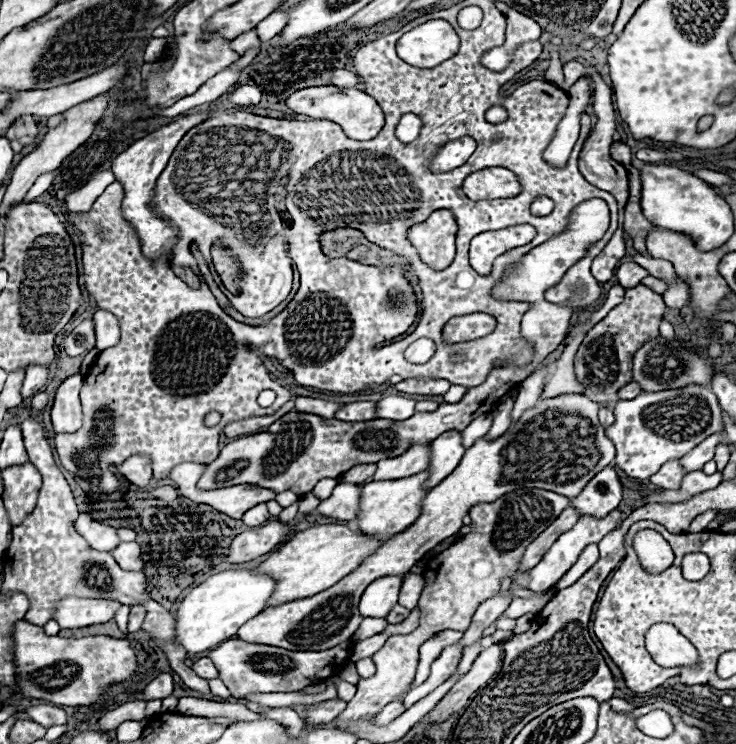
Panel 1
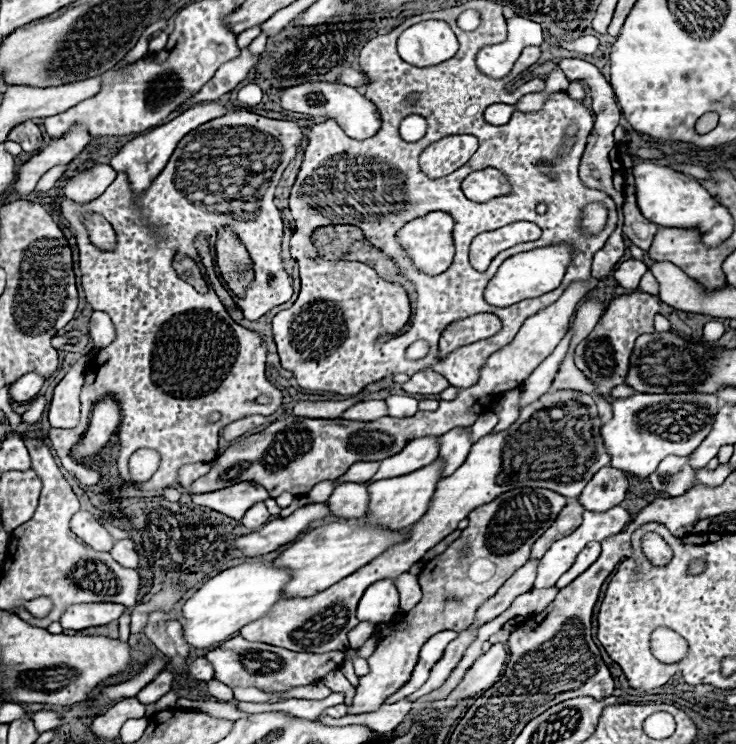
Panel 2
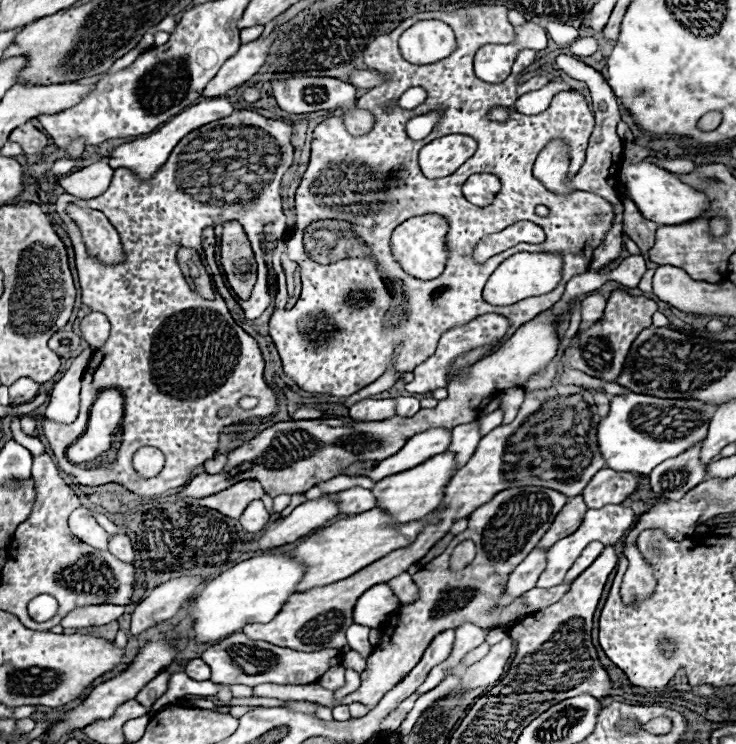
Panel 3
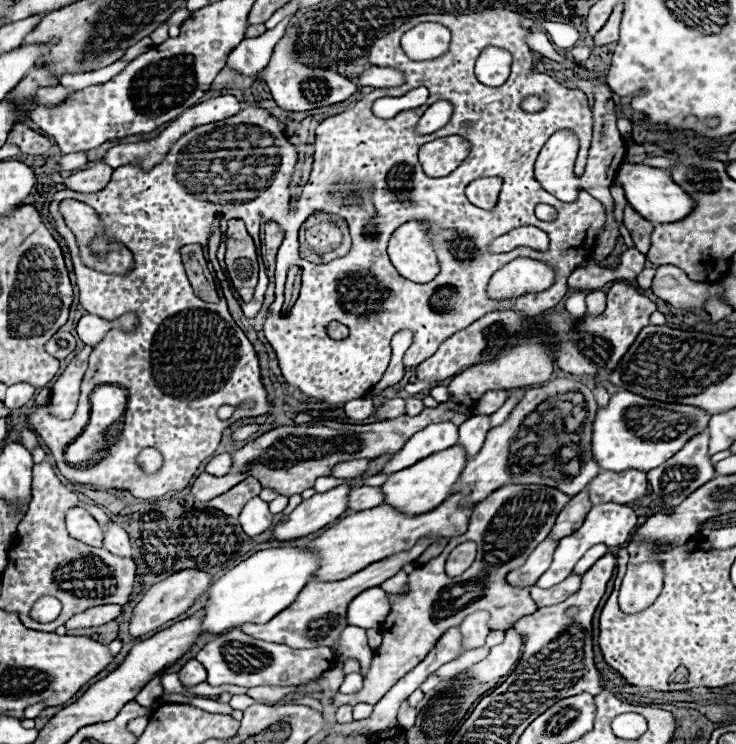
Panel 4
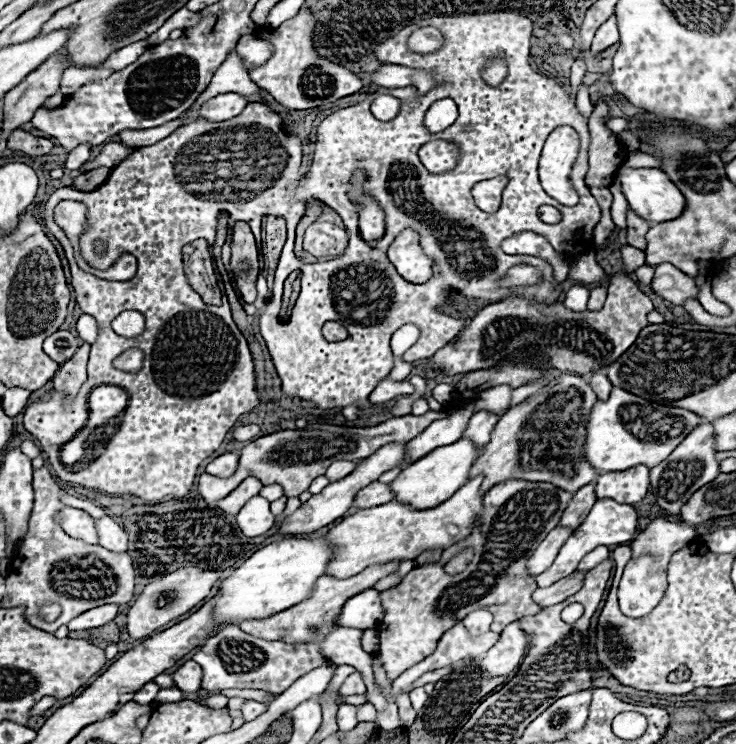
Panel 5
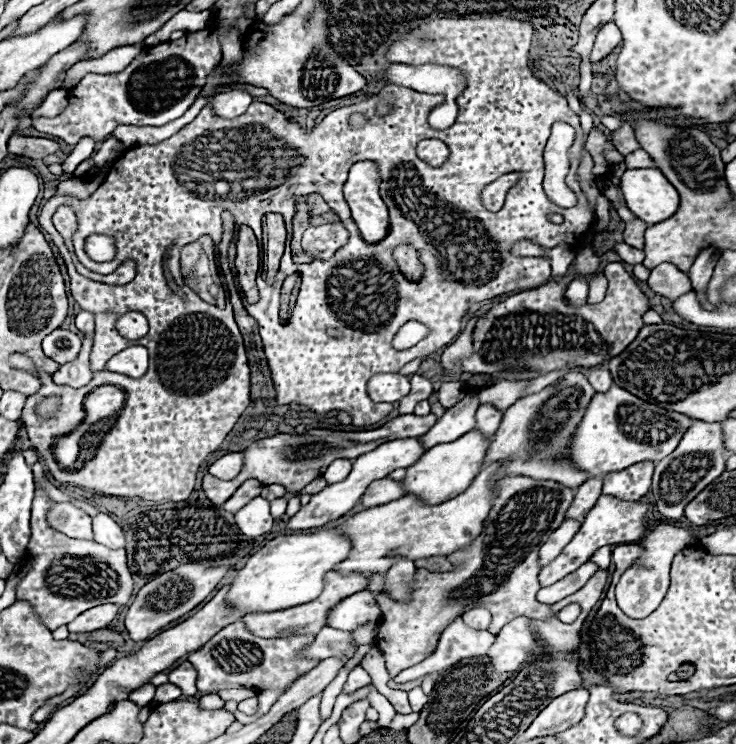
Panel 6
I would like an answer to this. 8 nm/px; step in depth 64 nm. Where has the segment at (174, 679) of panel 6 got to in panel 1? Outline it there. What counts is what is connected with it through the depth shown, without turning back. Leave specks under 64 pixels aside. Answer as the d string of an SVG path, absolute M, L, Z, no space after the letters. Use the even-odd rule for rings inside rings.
M200 658L194 666L194 672L206 680L212 680L212 678L218 678L218 668L214 666L214 662L210 658Z

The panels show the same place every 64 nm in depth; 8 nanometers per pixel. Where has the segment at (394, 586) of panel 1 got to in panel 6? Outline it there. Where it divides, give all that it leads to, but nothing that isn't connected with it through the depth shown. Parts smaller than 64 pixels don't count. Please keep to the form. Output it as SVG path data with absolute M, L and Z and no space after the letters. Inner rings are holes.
M362 590L344 598L340 604L334 606L334 610L330 610L328 626L340 630L354 630L360 628L360 624L368 624L378 618L380 606L376 604L374 594L370 590Z

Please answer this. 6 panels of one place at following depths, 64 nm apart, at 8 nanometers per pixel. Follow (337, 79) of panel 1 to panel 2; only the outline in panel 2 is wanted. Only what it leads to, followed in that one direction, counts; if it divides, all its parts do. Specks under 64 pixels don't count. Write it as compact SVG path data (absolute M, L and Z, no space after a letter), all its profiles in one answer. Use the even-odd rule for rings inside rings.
M346 68L344 72L340 72L338 82L344 84L344 86L354 86L354 88L358 88L358 86L368 84L368 78L366 78L362 72L356 72L356 70L352 70L352 68Z

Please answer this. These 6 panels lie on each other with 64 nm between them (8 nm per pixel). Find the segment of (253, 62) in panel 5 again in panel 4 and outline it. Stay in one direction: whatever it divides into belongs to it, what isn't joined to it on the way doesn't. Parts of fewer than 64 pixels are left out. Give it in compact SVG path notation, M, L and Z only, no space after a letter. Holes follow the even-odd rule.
M287 16L274 29L264 32L258 38L244 38L238 48L228 58L228 68L236 70L240 76L254 78L262 68L266 68L276 42L284 36L284 28L294 16Z

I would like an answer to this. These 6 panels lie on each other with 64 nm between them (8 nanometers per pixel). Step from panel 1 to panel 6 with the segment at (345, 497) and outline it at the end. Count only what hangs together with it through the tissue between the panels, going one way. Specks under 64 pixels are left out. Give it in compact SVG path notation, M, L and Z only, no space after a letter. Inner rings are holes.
M382 478L382 480L374 480L364 496L360 498L360 502L364 504L364 508L374 508L374 506L380 506L388 500L398 500L402 498L404 492L402 492L402 484L396 482L396 480L388 480L388 478Z

